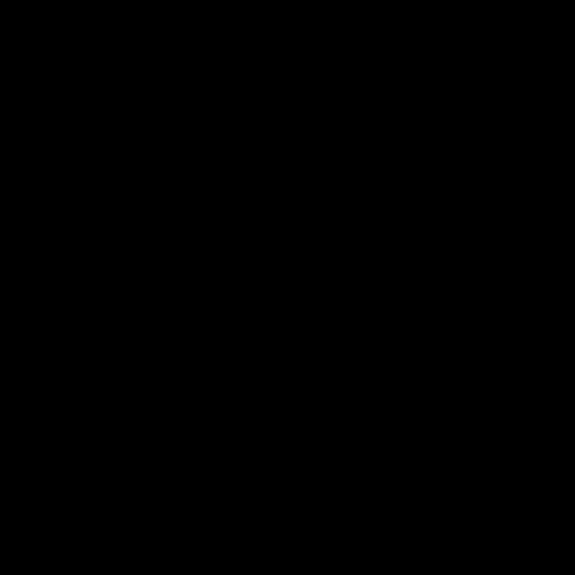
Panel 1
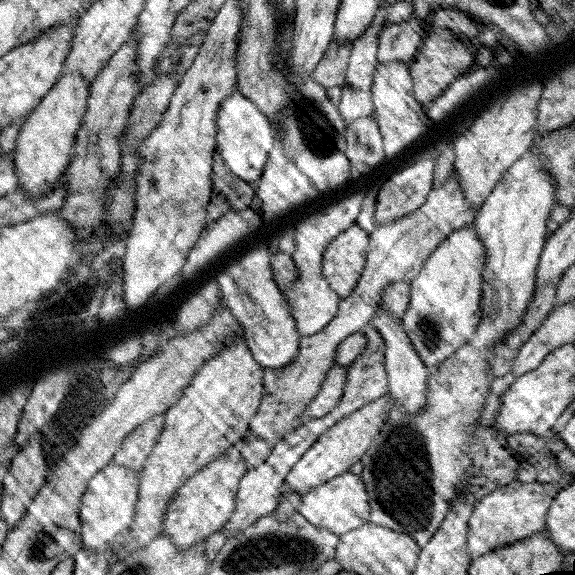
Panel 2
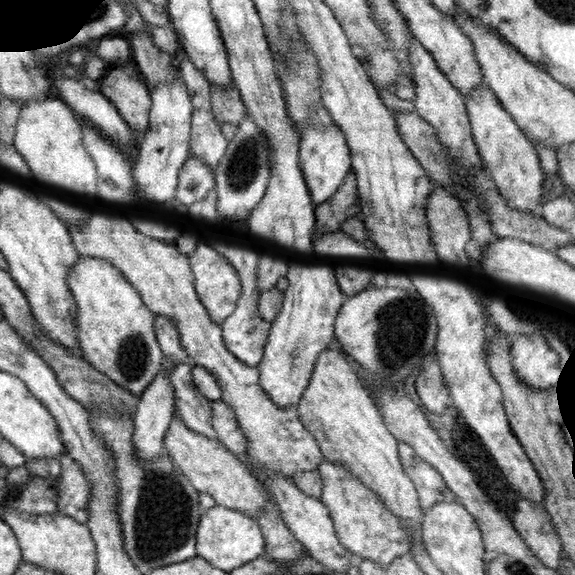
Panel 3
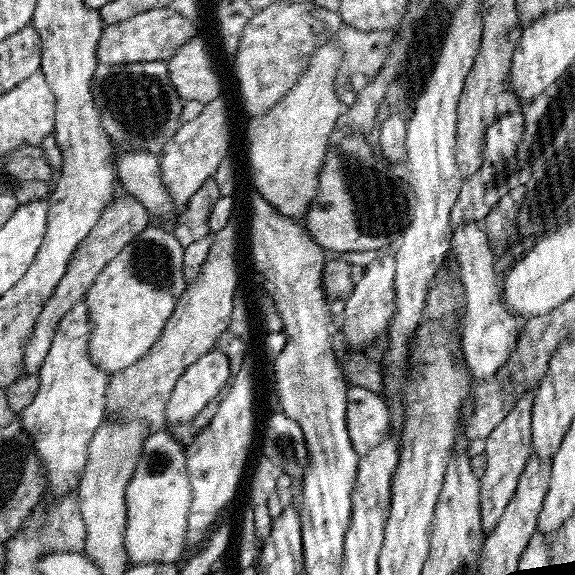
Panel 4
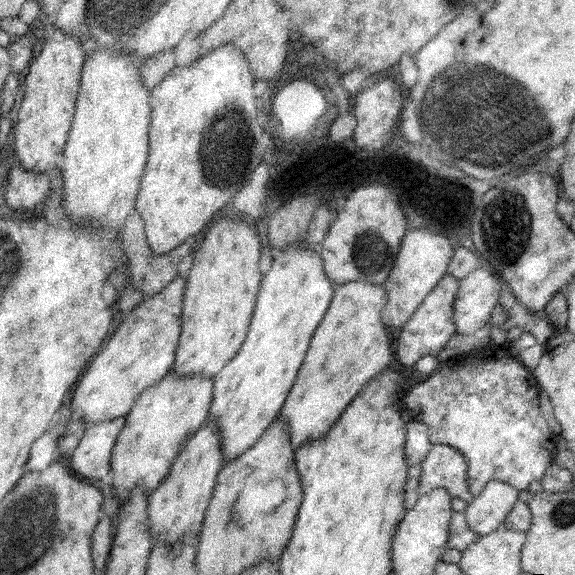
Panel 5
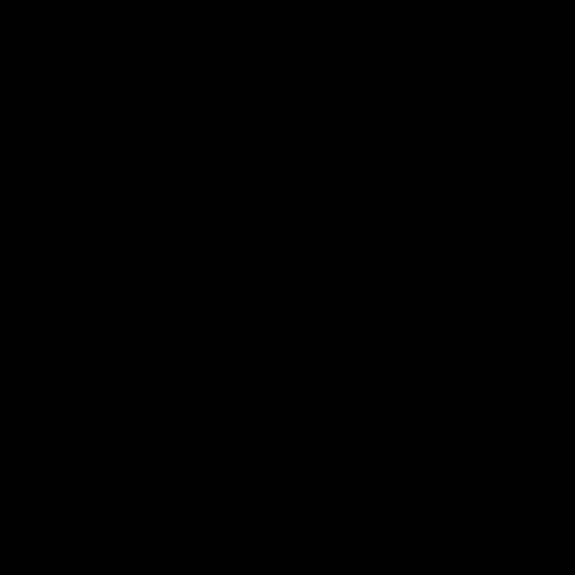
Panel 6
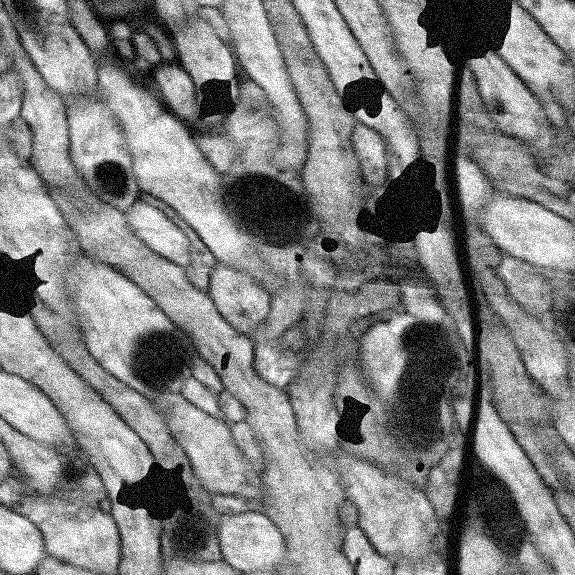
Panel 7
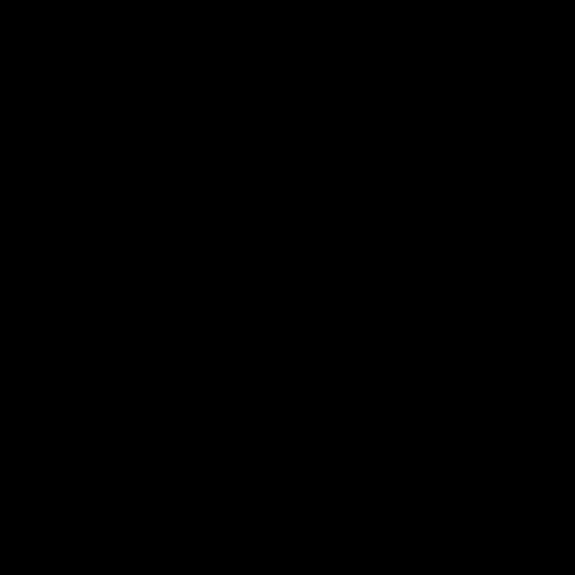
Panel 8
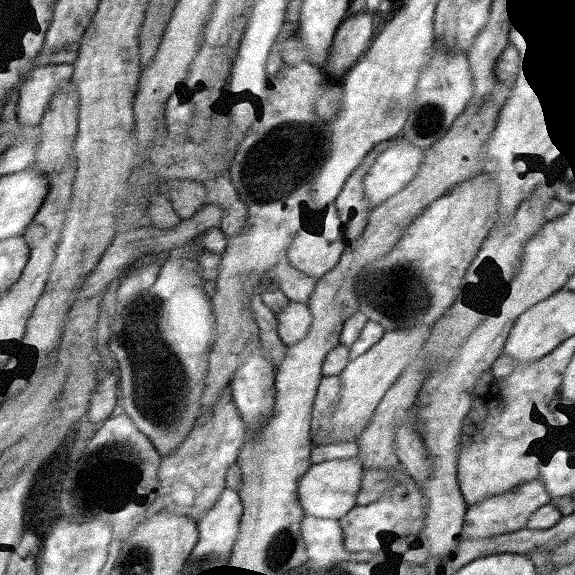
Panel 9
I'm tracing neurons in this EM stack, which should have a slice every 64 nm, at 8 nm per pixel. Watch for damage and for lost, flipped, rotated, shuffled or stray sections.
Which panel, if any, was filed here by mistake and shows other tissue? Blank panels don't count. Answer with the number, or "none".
5

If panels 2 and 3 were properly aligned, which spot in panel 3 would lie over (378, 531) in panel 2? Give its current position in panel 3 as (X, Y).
(189, 568)

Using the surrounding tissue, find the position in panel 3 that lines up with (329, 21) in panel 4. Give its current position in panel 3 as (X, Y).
(410, 526)

